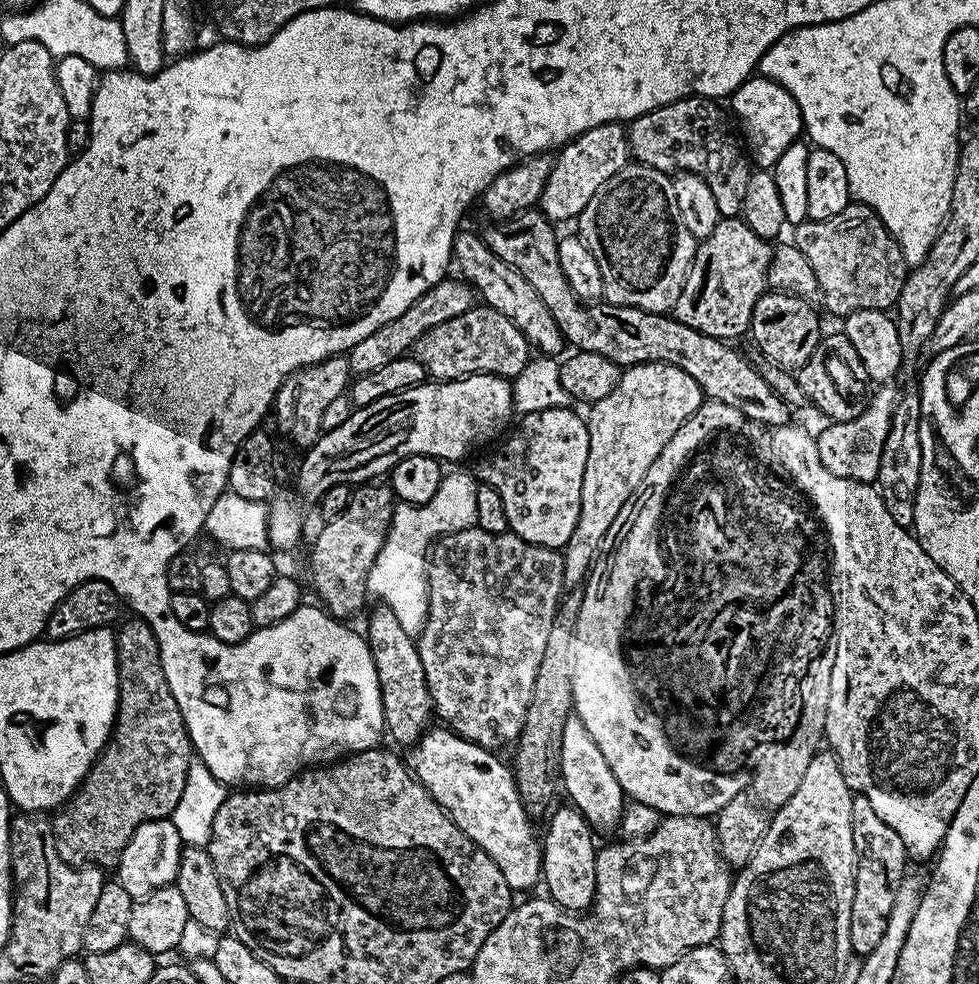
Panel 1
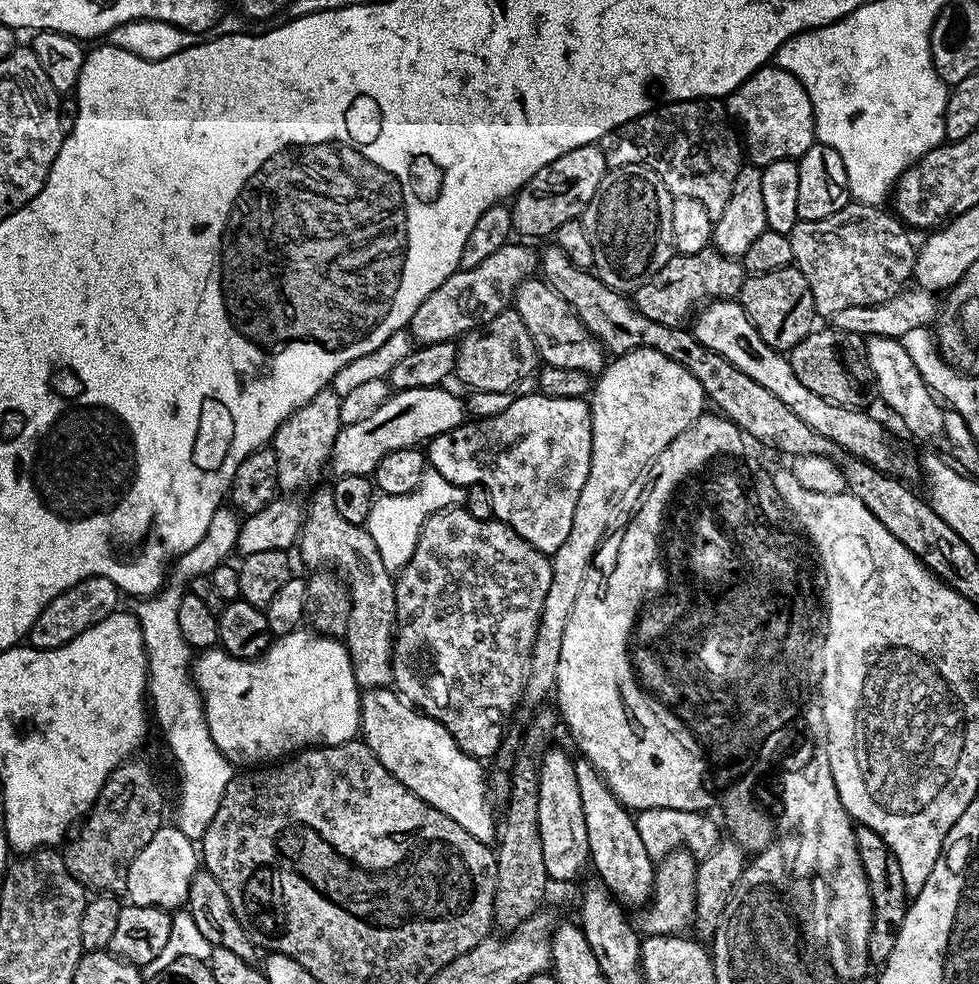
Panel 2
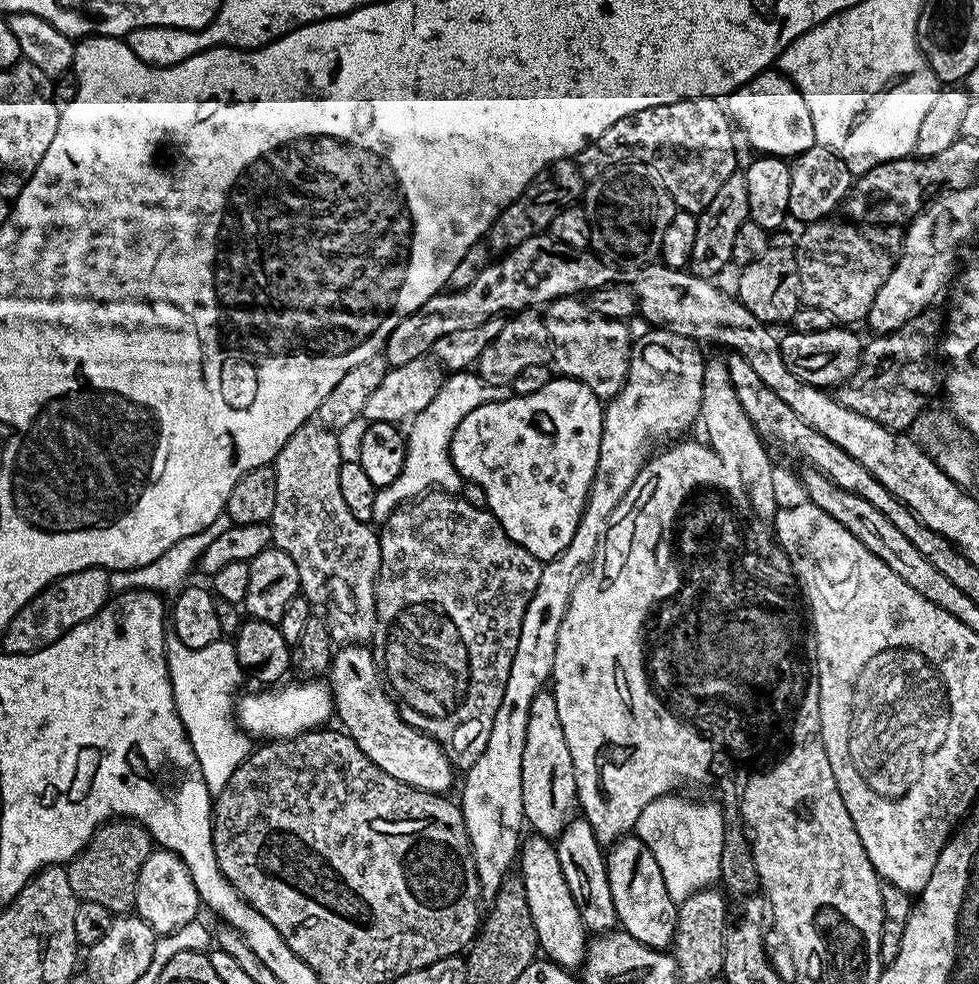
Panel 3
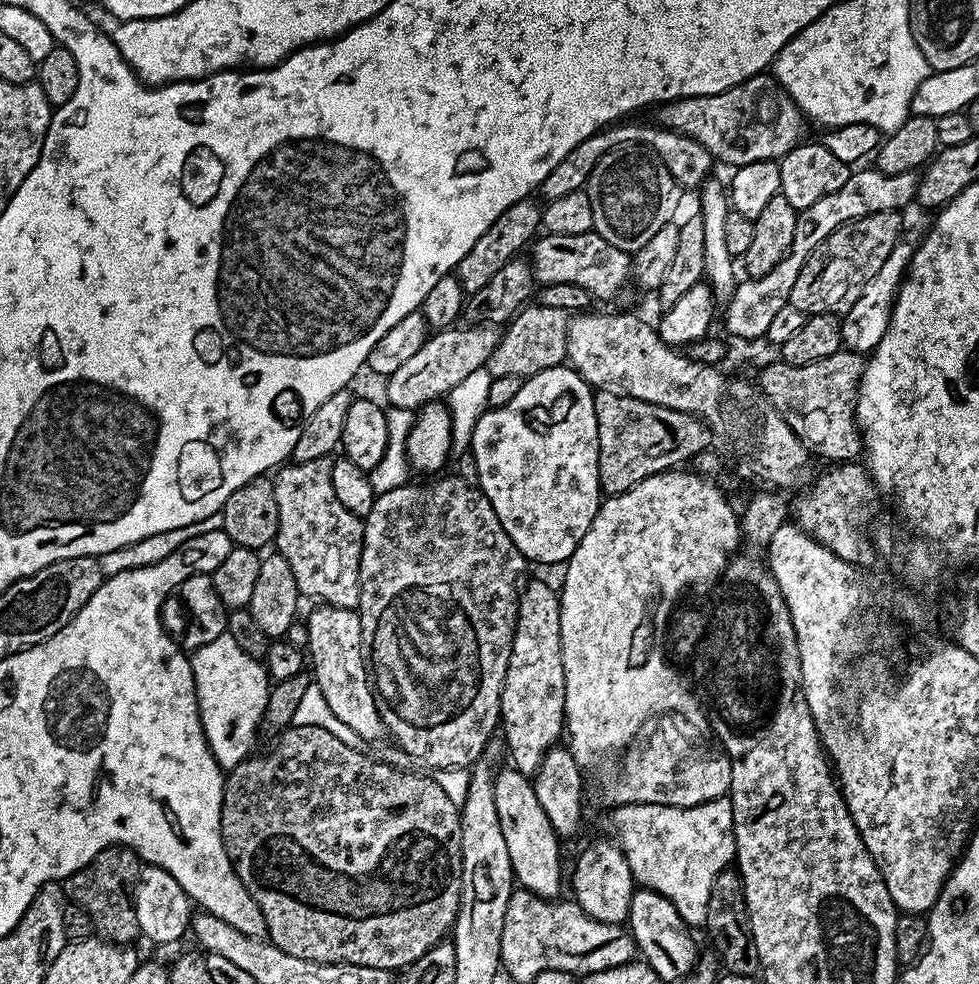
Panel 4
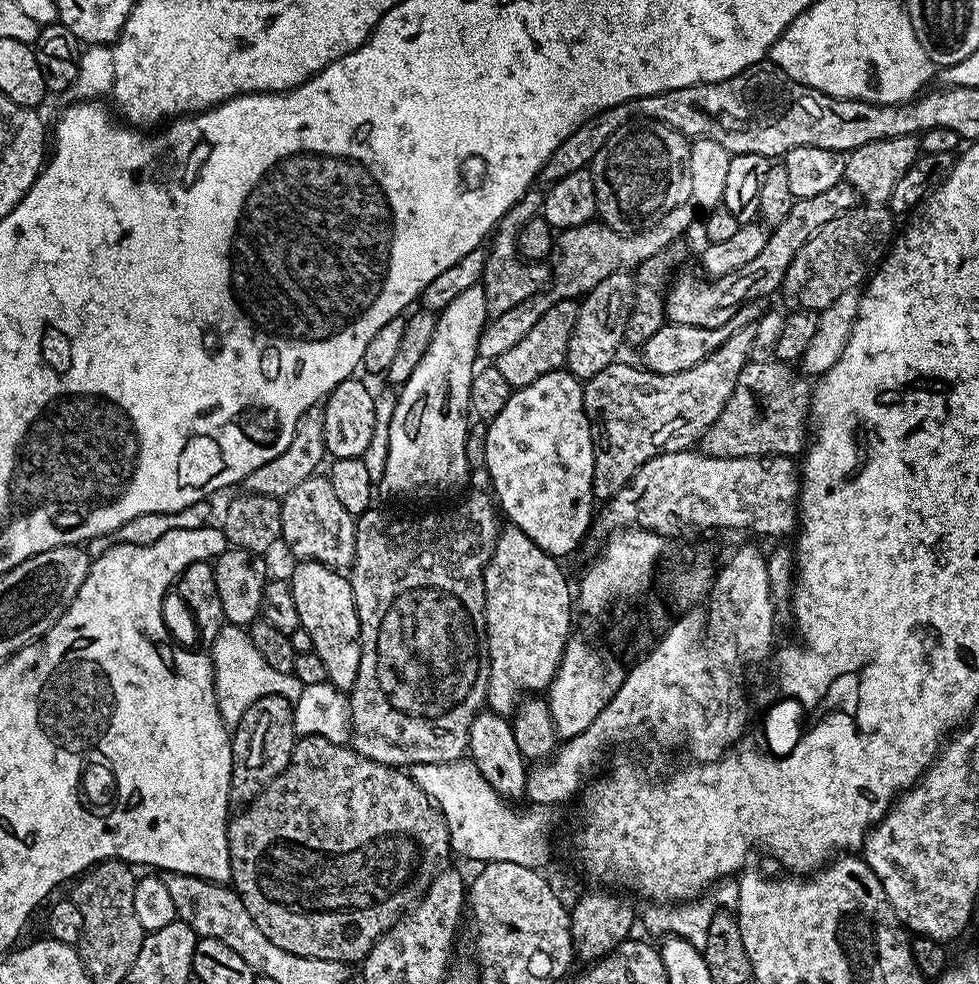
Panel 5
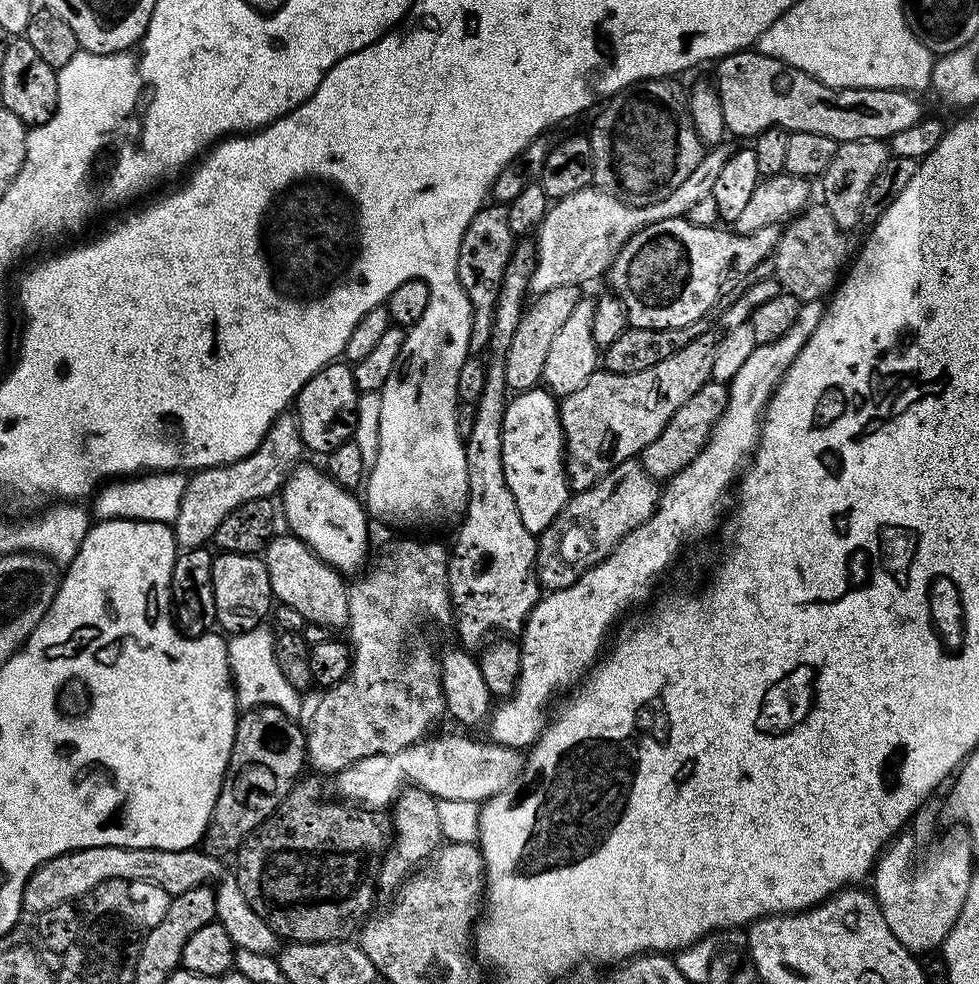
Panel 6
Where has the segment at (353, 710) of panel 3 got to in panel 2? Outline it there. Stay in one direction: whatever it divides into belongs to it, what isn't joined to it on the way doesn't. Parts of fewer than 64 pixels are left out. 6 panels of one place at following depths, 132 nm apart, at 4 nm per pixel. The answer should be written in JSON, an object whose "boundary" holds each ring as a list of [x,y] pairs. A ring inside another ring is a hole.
{"boundary":[[[391,687],[370,688],[360,698],[360,732],[364,743],[376,755],[378,762],[382,762],[382,766],[386,766],[386,770],[390,770],[390,774],[394,774],[394,778],[402,782],[402,786],[418,794],[418,798],[422,798],[430,806],[442,810],[442,814],[454,818],[454,822],[458,822],[458,826],[462,826],[466,834],[474,834],[478,842],[491,845],[497,839],[498,816],[497,813],[496,816],[492,813],[492,804],[488,801],[490,784],[486,779],[486,772],[484,776],[485,765],[462,751],[446,726],[413,708]]]}

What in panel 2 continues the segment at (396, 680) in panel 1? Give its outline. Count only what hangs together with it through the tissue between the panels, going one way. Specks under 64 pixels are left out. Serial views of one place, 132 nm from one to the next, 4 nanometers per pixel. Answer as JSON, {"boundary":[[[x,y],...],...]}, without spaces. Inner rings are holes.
{"boundary":[[[331,491],[316,492],[302,512],[298,537],[300,556],[312,570],[335,570],[352,596],[350,626],[343,643],[348,645],[356,685],[362,690],[392,684],[392,642],[396,630],[396,585],[393,573],[382,562],[367,527],[351,524],[338,514]]]}

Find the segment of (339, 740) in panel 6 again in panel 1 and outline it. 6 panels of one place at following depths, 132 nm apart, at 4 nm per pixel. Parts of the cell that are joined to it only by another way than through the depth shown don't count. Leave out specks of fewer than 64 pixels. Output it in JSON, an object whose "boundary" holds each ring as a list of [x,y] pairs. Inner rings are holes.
{"boundary":[[[477,526],[470,528],[463,528],[457,532],[450,532],[446,536],[440,537],[430,549],[430,555],[428,557],[428,616],[424,619],[424,628],[419,634],[416,640],[416,649],[420,651],[420,657],[422,658],[422,670],[426,674],[426,686],[430,690],[430,698],[432,699],[432,707],[437,717],[441,716],[443,723],[447,725],[451,731],[456,735],[462,737],[463,740],[469,740],[471,744],[477,744],[483,748],[489,750],[500,750],[503,744],[511,745],[519,736],[522,726],[526,722],[526,710],[530,706],[530,694],[534,694],[534,678],[538,674],[538,665],[542,662],[542,653],[546,651],[546,642],[550,635],[550,626],[554,626],[554,618],[556,617],[556,608],[560,604],[560,601],[566,591],[566,585],[564,583],[564,554],[563,551],[554,548],[543,548],[537,544],[531,544],[526,542],[521,536],[513,534],[511,531],[505,531],[502,533],[488,533],[486,530],[482,530]]]}

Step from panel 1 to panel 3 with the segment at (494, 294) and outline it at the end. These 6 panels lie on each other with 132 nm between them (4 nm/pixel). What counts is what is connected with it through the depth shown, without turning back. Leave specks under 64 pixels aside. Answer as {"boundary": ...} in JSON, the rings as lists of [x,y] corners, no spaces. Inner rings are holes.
{"boundary":[[[563,296],[552,301],[543,317],[548,342],[552,345],[550,360],[555,371],[561,377],[590,386],[601,401],[607,402],[617,396],[628,377],[628,363],[632,357],[634,336],[628,333],[629,325],[623,320],[611,320],[602,318],[602,314],[594,314],[583,299],[574,296]]]}

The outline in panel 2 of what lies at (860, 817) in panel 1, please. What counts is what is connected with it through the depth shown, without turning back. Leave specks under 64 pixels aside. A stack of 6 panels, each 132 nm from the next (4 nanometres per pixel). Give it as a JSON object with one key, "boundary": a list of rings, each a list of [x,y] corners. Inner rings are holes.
{"boundary":[[[856,828],[856,849],[862,862],[862,870],[866,874],[866,882],[872,899],[872,929],[868,943],[868,963],[872,966],[883,966],[890,958],[894,946],[898,943],[898,933],[902,931],[902,922],[908,913],[910,897],[902,882],[902,869],[898,866],[898,858],[869,828]]]}

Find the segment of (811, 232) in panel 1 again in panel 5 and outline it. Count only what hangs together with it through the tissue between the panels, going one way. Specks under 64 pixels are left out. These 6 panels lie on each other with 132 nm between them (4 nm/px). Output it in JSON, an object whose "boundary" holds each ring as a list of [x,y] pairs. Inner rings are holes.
{"boundary":[[[870,203],[846,210],[838,214],[838,218],[830,218],[830,222],[826,222],[826,226],[822,226],[790,262],[782,292],[796,303],[797,309],[823,310],[831,306],[840,292],[859,289],[893,243],[897,231],[895,219],[891,208]]]}

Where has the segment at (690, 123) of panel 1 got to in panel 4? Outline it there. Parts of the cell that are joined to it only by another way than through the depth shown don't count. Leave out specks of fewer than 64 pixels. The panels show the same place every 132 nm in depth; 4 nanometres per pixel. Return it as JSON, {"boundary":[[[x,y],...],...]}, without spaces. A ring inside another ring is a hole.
{"boundary":[[[628,122],[609,126],[595,132],[590,138],[586,138],[586,142],[578,142],[578,146],[574,146],[574,150],[570,150],[568,157],[558,166],[554,166],[554,170],[550,170],[550,174],[546,174],[546,178],[540,183],[538,189],[539,195],[544,195],[543,199],[550,201],[562,194],[581,191],[587,185],[590,174],[594,170],[594,166],[598,166],[600,159],[610,150],[625,146],[643,146],[650,150],[653,156],[657,156],[668,167],[670,174],[676,179],[681,189],[699,189],[704,181],[709,179],[711,172],[708,171],[711,170],[712,164],[714,165],[714,157],[702,145],[694,142],[694,138],[683,136],[680,132],[672,132],[669,128],[659,126],[647,128],[644,124],[624,123]]]}

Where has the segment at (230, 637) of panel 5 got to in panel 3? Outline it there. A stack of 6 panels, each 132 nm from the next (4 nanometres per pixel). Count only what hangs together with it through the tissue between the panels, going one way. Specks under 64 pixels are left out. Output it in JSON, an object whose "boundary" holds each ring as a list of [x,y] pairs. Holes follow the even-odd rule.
{"boundary":[[[168,634],[164,638],[164,653],[178,718],[182,718],[190,746],[194,746],[202,778],[209,792],[215,794],[222,790],[222,786],[226,786],[226,782],[230,782],[230,774],[242,766],[254,747],[248,733],[236,719],[236,687],[242,681],[236,645],[231,639],[221,638],[210,642],[210,646],[191,648],[176,636]]]}

